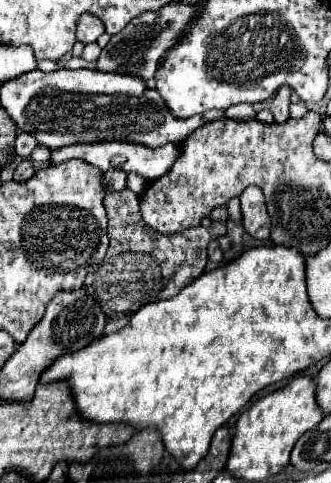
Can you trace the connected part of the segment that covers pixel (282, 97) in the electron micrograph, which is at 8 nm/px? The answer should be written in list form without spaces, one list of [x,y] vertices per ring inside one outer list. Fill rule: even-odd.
[[[280,86],[270,102],[270,110],[274,114],[276,122],[286,122],[288,120],[288,106],[290,106],[290,94],[292,88],[290,86]]]

